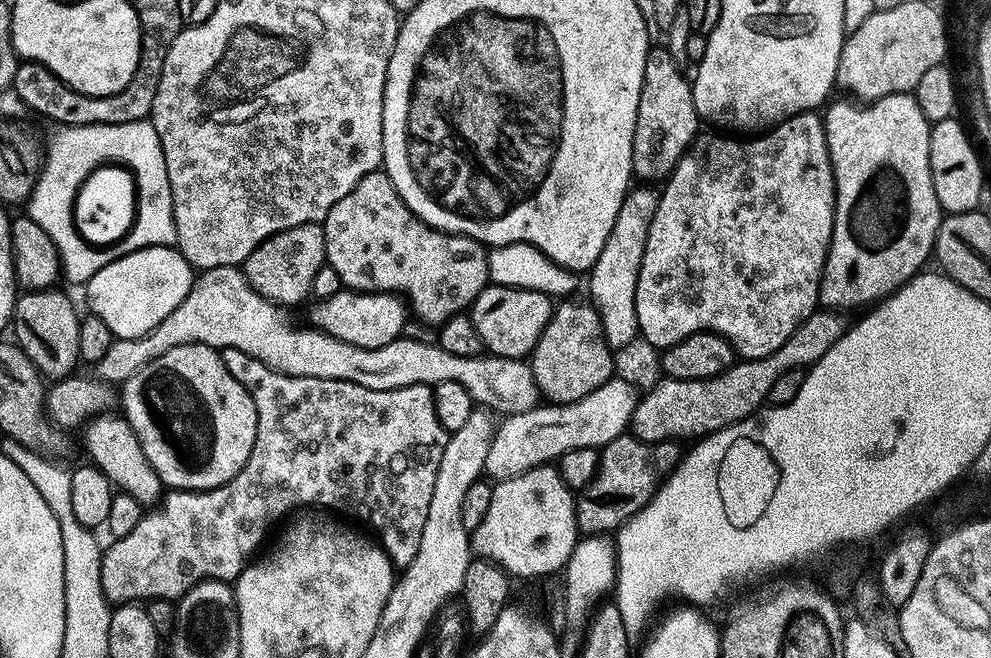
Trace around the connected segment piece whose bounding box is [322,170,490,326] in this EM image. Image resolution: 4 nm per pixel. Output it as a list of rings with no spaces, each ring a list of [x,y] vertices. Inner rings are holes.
[[[382,170],[366,174],[366,178],[362,178],[362,182],[358,182],[358,186],[354,186],[354,188],[350,190],[350,194],[346,194],[346,198],[334,202],[334,206],[330,206],[326,218],[322,221],[322,227],[324,230],[324,258],[327,267],[332,268],[334,274],[338,274],[341,285],[343,285],[345,289],[353,292],[390,292],[393,294],[403,294],[406,297],[407,303],[410,305],[411,315],[415,317],[415,319],[417,316],[424,324],[439,326],[445,324],[452,316],[471,309],[473,302],[478,298],[478,294],[482,294],[482,290],[488,287],[490,283],[488,279],[489,249],[481,244],[479,240],[475,240],[469,236],[457,236],[454,232],[440,232],[437,228],[428,227],[426,222],[422,222],[412,214],[410,209],[406,206],[406,202],[402,202],[398,190],[394,190],[390,178]]]

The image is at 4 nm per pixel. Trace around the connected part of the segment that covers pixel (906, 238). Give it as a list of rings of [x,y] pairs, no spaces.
[[[907,92],[890,94],[871,102],[853,102],[851,99],[840,100],[837,104],[827,105],[828,113],[823,113],[824,133],[826,134],[826,146],[828,147],[829,162],[832,164],[834,186],[836,187],[836,209],[834,210],[834,226],[830,246],[826,254],[826,262],[820,279],[820,304],[828,310],[845,310],[844,308],[860,308],[863,304],[875,305],[877,302],[897,292],[904,284],[907,284],[913,276],[921,271],[920,268],[933,255],[936,247],[936,235],[940,229],[942,209],[938,202],[938,194],[934,194],[934,182],[930,174],[930,134],[932,124],[922,114],[915,95]]]

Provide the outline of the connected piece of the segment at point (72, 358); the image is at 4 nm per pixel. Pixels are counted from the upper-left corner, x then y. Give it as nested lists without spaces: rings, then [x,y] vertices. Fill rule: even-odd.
[[[53,286],[43,288],[37,292],[24,292],[17,295],[16,307],[12,310],[10,321],[11,331],[16,331],[15,343],[34,362],[34,366],[40,375],[49,381],[55,382],[63,380],[64,377],[73,375],[77,371],[76,364],[81,363],[79,354],[79,328],[81,317],[76,316],[76,308],[72,305],[72,300],[64,292],[59,292],[59,287]]]

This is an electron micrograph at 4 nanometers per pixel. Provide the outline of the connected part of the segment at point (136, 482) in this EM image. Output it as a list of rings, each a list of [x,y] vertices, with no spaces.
[[[101,414],[83,425],[84,448],[93,465],[106,474],[108,481],[119,491],[130,494],[141,506],[152,506],[161,499],[162,485],[154,466],[146,458],[134,430],[123,415]]]

